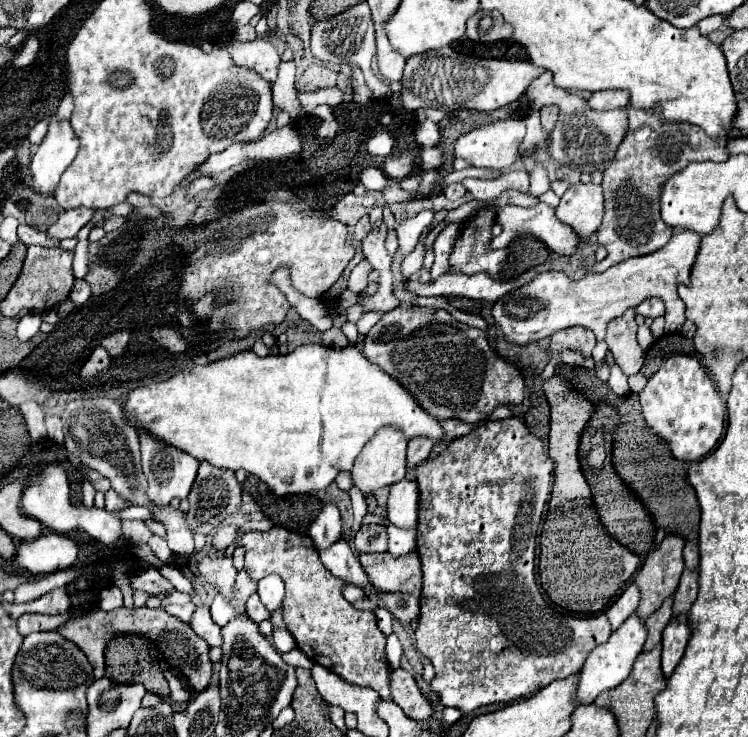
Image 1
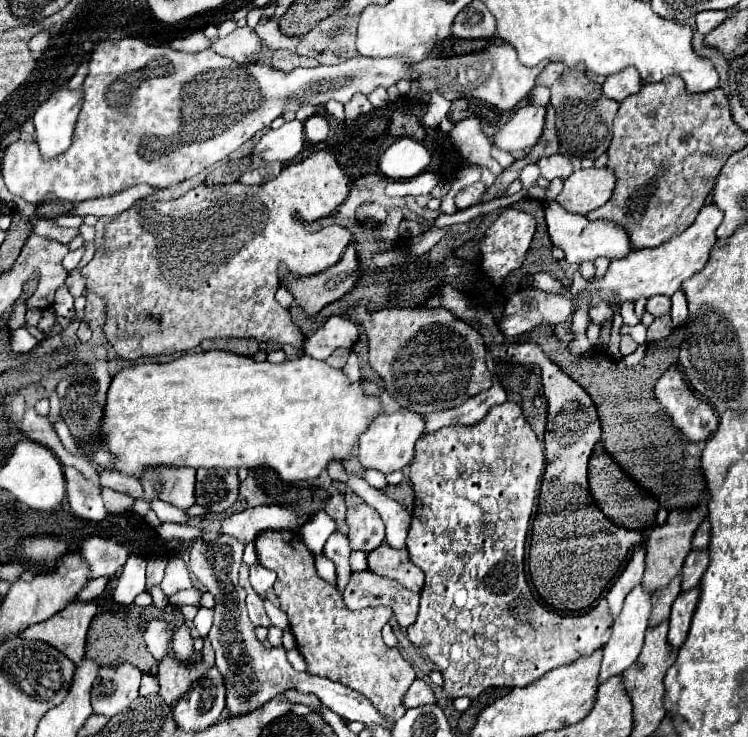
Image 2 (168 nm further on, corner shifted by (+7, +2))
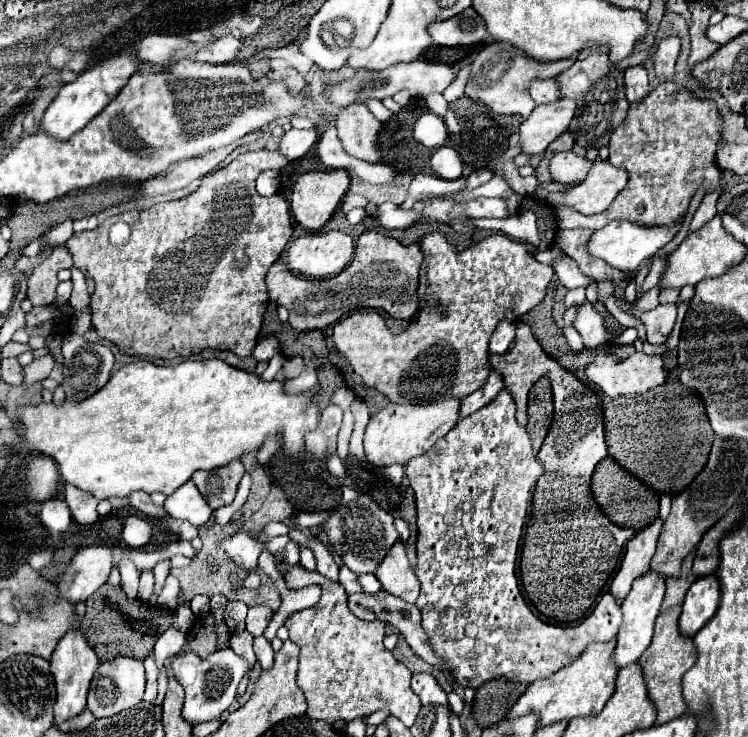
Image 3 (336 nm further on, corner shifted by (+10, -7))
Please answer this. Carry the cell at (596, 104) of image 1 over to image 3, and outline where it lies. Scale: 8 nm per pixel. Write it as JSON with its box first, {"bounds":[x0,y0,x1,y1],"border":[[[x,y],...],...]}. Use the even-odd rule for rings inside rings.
{"bounds":[624,65,648,103],"border":[[[642,65],[628,67],[624,73],[626,81],[626,97],[630,103],[642,103],[648,95],[648,73]]]}

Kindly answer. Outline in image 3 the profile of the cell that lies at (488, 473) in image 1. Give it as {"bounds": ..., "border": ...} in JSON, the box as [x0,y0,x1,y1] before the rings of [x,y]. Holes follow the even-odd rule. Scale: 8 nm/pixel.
{"bounds":[406,389,622,689],"border":[[[502,389],[488,405],[464,417],[446,439],[440,439],[430,451],[406,463],[406,475],[416,493],[418,507],[416,577],[420,581],[420,597],[414,605],[420,609],[422,627],[430,635],[436,655],[444,657],[460,687],[478,689],[496,677],[514,679],[518,683],[534,683],[550,677],[572,663],[590,643],[614,639],[622,623],[622,611],[610,593],[598,601],[582,623],[570,627],[540,621],[522,599],[514,567],[532,491],[544,467],[532,451],[526,429],[516,423],[514,413],[516,405],[512,393]]]}

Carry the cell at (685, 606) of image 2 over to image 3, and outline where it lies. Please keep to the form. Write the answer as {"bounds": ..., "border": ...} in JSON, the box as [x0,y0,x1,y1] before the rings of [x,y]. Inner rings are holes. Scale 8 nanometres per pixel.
{"bounds":[680,573,720,637],"border":[[[716,573],[698,579],[690,587],[682,603],[680,631],[690,637],[698,633],[714,617],[718,605],[720,605],[720,581]]]}

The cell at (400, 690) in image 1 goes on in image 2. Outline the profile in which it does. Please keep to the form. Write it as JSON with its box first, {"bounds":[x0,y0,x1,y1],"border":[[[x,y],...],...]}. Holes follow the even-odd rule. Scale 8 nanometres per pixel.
{"bounds":[403,678,435,708],"border":[[[417,678],[409,686],[407,694],[403,696],[403,706],[405,708],[417,708],[417,706],[423,706],[423,704],[435,704],[435,696],[433,696],[433,690],[429,688],[429,684]]]}

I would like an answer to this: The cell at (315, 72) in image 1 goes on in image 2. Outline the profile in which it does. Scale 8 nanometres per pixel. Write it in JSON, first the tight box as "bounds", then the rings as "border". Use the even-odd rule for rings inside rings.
{"bounds":[272,50,298,72],"border":[[[277,50],[272,58],[272,66],[284,72],[290,72],[298,66],[297,64],[294,65],[294,55],[296,55],[296,53],[292,53],[288,50]]]}

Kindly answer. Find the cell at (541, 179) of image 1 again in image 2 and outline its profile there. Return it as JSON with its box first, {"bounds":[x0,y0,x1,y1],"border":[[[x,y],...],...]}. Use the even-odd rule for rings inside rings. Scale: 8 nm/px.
{"bounds":[537,154,573,180],"border":[[[553,154],[549,158],[541,158],[541,160],[537,160],[537,166],[541,170],[541,176],[547,178],[547,180],[567,178],[573,172],[571,162],[565,156],[561,156],[561,154]]]}

